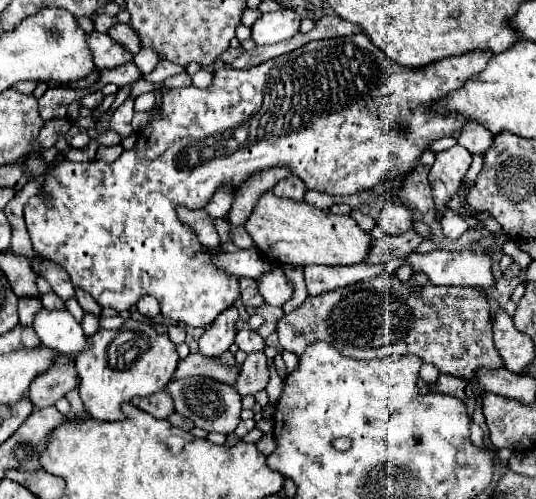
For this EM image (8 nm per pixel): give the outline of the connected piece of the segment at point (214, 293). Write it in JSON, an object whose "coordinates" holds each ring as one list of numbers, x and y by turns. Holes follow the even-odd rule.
{"coordinates":[[351,35,351,37,335,37,335,39,323,39,323,41,311,41,287,55,281,55,281,57,275,57,275,59,269,59,267,63,261,63,261,65,255,65,255,67,249,67,249,69,231,69,231,67,225,67,225,69,217,69,215,71,215,79,213,79,213,85,207,87,207,89,197,89,195,85,189,85,189,87,181,87,181,89,169,89,165,95,161,95,161,105,159,105,159,113,137,133,137,143,131,151,123,151,123,155,113,161,113,163,103,163,103,161,89,161,89,163,73,163,73,161,61,161,49,175,47,175,47,181,45,181,45,199,43,197,31,197,27,203,25,203,25,223,27,223,27,229,29,229,29,235,31,235,31,241,33,241,33,249,37,253,37,257,41,261,51,261,51,263,57,263,59,267,63,267,73,285,87,291,101,307,113,307,117,311,125,311,133,305,137,305,137,301,147,293,147,295,153,295,159,305,161,305,161,315,165,319,171,319,171,321,181,321,185,323,187,327,207,327,215,321,215,317,229,309,235,299,239,297,239,279,233,277,233,275,227,275,225,271,219,271,213,263,213,257,215,253,221,251,221,247,203,247,197,239,197,235,185,225,179,221,177,217,177,203,179,205,185,205,189,209,199,209,199,207,205,207,213,193,217,193,221,187,229,185,233,189,233,193,251,179,251,175,255,173,261,173,265,169,271,169,271,167,289,167,291,171,299,171,299,177,303,179,303,183,309,187,309,189,317,189,317,191,323,191,327,195,355,195,355,193,361,193,361,191,367,191,367,189,373,189,375,185,383,183,383,181,389,181,397,175,403,175,405,171,413,169,419,161,419,155,423,153,425,145,433,139,439,139,439,137,445,137,445,135,453,135,455,131,459,131,463,127,463,119,455,119,455,117,433,117,433,115,427,115,427,107,431,107,431,103,439,101,441,97,445,97,447,93,463,87,463,83,467,79,471,79,473,75,481,73,485,69,485,65,489,63,489,59,493,57,493,53,489,51,473,51,471,55,461,55,461,57,451,57,451,59,443,59,443,61,437,61,437,63,431,63,429,67,425,69,405,69,393,61,387,59,387,55,383,51,379,51,379,47,375,47,367,35],[245,127,247,129,247,141,245,143,239,143,235,139,235,133,237,129]]}

